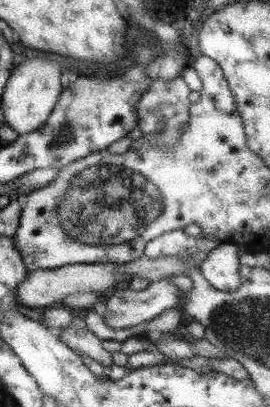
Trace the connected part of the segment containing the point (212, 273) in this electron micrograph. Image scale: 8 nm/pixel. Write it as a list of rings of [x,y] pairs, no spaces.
[[[234,244],[217,249],[200,262],[203,277],[222,292],[233,292],[241,285],[240,266]]]

